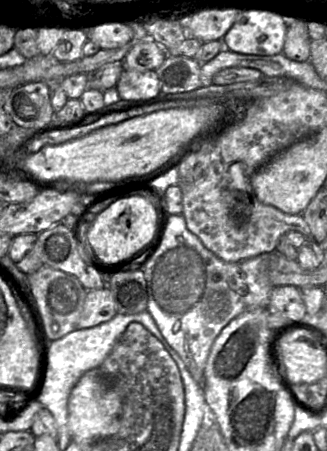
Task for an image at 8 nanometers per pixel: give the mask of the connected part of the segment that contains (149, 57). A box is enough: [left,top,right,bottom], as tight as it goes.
[123,38,167,72]

